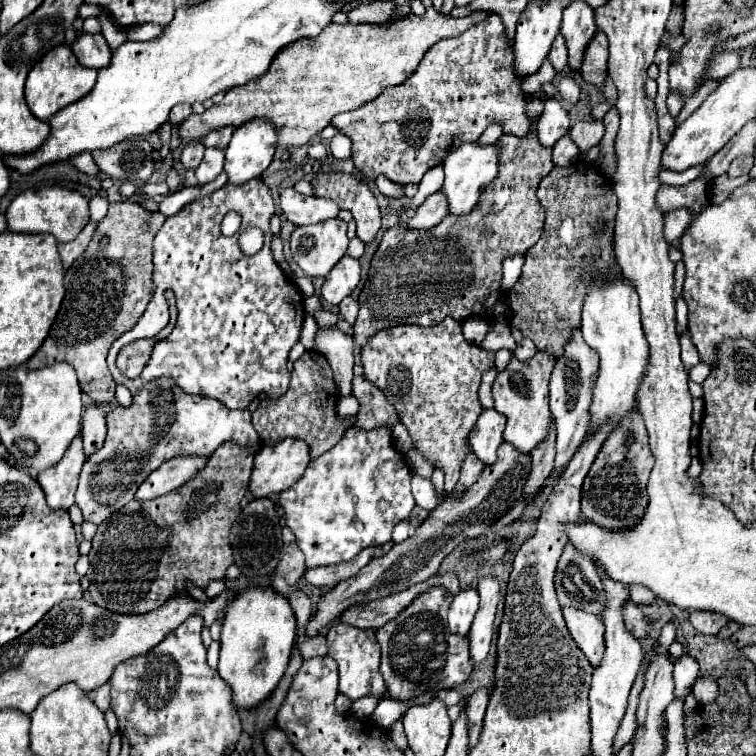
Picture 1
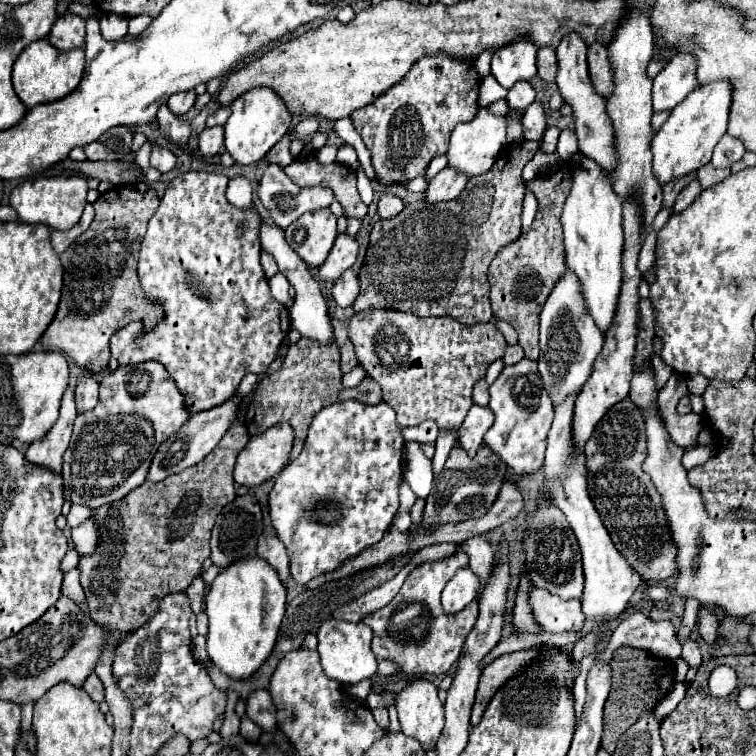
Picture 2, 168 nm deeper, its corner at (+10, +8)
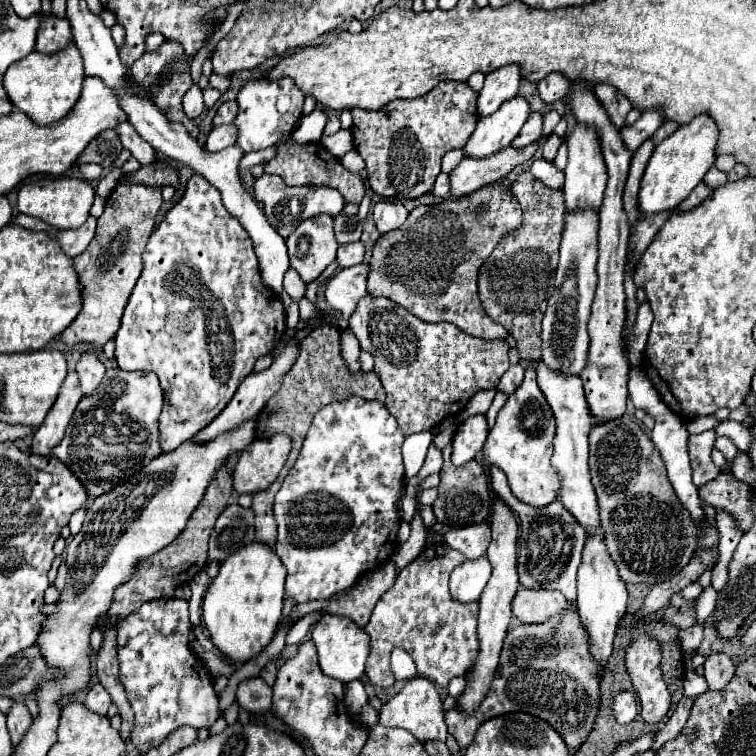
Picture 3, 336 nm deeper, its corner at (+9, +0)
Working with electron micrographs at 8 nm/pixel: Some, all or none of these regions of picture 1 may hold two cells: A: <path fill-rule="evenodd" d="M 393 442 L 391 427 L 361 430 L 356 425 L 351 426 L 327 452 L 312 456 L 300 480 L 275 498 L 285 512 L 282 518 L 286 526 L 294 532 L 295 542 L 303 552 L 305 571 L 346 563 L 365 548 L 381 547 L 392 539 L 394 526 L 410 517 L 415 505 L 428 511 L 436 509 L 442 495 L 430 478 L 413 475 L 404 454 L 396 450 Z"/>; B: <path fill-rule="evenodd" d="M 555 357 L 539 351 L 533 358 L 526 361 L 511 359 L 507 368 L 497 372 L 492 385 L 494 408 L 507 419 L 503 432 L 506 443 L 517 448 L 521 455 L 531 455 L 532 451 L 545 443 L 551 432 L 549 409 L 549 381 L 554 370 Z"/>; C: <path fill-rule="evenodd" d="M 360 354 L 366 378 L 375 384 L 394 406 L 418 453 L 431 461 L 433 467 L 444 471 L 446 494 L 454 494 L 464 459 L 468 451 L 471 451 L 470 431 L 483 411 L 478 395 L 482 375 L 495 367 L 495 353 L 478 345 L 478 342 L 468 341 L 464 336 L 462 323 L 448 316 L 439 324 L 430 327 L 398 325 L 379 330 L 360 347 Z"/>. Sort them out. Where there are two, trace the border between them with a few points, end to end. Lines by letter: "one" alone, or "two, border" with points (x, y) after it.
A: two, border (412, 474), (410, 490), (416, 504)
B: one
C: one

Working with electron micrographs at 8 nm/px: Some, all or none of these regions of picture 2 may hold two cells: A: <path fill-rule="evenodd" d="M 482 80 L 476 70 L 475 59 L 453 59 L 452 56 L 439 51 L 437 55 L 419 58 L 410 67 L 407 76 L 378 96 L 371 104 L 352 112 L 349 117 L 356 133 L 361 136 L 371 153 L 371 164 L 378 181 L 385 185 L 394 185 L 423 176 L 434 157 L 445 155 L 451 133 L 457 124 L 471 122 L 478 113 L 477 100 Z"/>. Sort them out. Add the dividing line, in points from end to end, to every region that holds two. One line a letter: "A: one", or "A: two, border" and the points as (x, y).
A: one

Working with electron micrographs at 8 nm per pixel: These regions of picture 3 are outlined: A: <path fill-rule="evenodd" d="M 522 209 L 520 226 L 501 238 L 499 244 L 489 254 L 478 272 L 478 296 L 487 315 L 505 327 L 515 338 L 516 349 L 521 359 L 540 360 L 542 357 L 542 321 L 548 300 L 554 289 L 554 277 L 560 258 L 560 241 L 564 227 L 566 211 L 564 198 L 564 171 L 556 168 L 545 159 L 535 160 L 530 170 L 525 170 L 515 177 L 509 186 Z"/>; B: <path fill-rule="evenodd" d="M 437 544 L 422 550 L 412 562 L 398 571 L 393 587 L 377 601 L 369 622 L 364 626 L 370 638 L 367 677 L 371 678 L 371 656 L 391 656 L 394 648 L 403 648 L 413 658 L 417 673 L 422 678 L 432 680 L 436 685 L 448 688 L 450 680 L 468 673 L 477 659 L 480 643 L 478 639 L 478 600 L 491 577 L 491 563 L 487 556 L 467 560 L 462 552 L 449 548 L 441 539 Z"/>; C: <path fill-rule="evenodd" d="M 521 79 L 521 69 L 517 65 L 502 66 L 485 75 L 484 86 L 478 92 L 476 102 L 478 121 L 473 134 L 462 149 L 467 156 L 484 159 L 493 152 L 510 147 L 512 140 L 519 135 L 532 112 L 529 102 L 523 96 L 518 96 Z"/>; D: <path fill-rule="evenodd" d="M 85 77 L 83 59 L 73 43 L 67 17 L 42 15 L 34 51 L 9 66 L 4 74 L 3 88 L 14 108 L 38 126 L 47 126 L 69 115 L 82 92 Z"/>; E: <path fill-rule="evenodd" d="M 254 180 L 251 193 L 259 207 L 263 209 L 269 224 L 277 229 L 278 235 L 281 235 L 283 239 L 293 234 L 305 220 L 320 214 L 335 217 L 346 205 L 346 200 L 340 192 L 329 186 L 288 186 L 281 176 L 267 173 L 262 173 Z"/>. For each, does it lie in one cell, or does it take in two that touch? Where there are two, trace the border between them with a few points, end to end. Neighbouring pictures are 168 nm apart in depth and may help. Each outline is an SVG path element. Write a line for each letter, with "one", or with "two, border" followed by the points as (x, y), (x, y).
A: two, border (530, 170), (535, 177), (547, 186), (563, 191)
B: two, border (465, 559), (450, 572), (447, 583), (448, 589), (453, 600), (458, 602), (477, 601)
C: two, border (517, 96), (514, 95), (507, 99), (489, 115), (478, 117)
D: two, border (72, 43), (52, 53), (34, 51)
E: one

